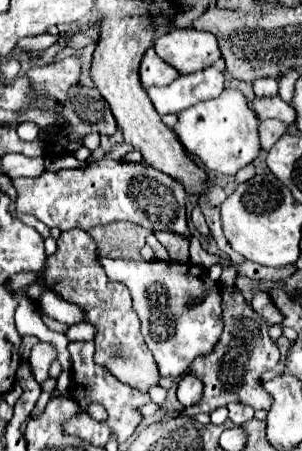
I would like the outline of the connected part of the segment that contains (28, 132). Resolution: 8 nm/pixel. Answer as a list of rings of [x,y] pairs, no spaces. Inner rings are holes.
[[[23,122],[17,126],[17,134],[21,140],[35,140],[37,132],[39,132],[39,126],[33,122]]]

